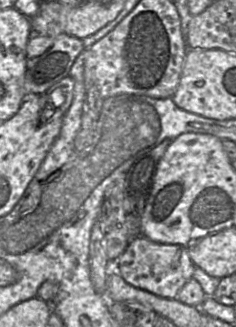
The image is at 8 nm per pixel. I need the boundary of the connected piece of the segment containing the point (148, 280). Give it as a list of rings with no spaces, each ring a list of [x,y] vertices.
[[[144,236],[131,241],[118,260],[120,274],[127,283],[168,299],[177,298],[180,290],[193,278],[197,268],[184,247],[157,243]]]

